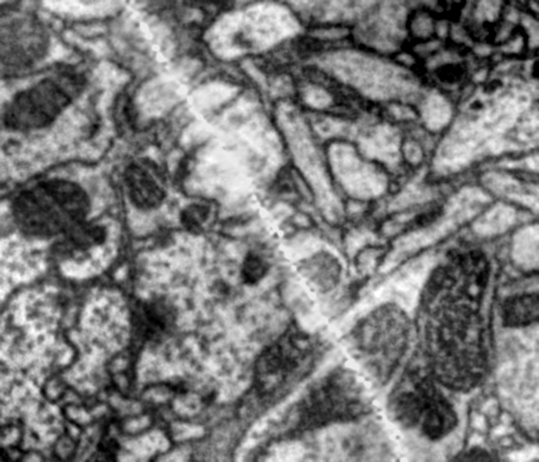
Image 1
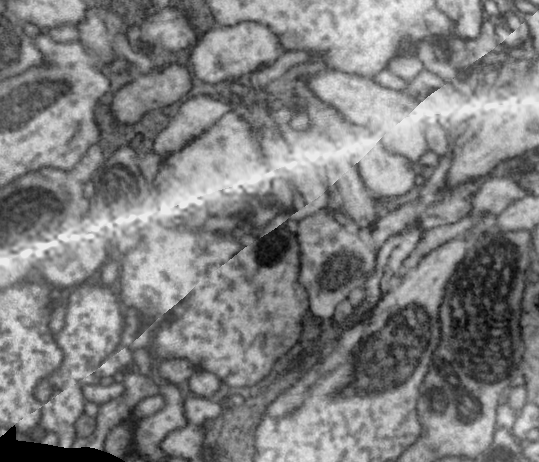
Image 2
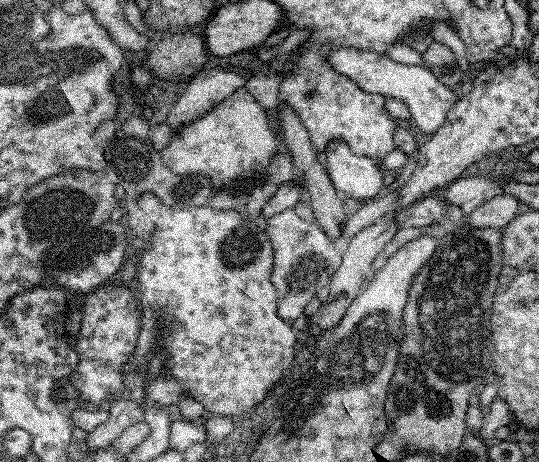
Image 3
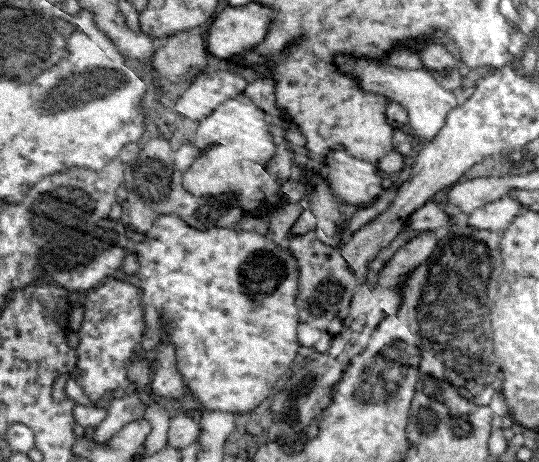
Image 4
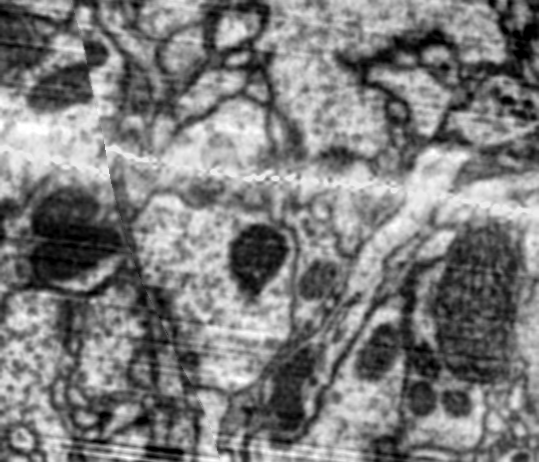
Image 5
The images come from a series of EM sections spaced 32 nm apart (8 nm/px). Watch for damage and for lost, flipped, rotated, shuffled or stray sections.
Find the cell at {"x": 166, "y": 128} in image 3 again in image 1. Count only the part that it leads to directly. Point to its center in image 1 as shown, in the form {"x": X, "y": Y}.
{"x": 175, "y": 161}

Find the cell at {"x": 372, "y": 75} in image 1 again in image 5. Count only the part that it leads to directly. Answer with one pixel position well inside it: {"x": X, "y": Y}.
{"x": 429, "y": 101}

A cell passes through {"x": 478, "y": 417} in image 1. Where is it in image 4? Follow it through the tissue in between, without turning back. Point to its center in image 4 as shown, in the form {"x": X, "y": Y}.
{"x": 498, "y": 444}

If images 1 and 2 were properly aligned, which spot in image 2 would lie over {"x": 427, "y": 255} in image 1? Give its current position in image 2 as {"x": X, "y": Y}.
{"x": 453, "y": 249}

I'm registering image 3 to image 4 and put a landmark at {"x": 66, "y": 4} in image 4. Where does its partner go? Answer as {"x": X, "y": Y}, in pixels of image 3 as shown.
{"x": 68, "y": 1}

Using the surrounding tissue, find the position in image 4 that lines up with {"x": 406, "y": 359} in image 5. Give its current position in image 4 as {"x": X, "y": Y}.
{"x": 411, "y": 380}

